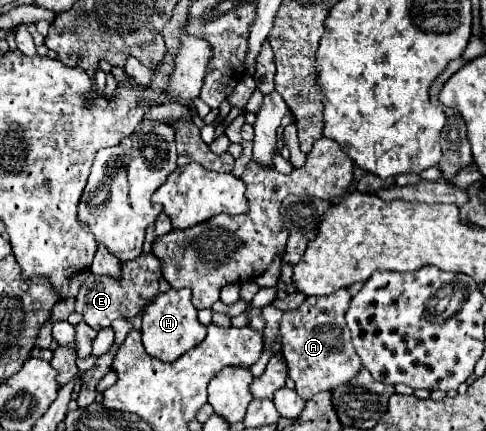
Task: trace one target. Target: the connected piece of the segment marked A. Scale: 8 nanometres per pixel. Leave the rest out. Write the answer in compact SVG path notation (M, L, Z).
M338 289L332 295L306 297L298 309L284 311L280 321L282 355L288 365L288 377L294 379L296 391L302 395L302 399L310 399L320 391L330 391L348 383L362 367L360 357L352 347L348 325L344 321L348 305L348 289Z

